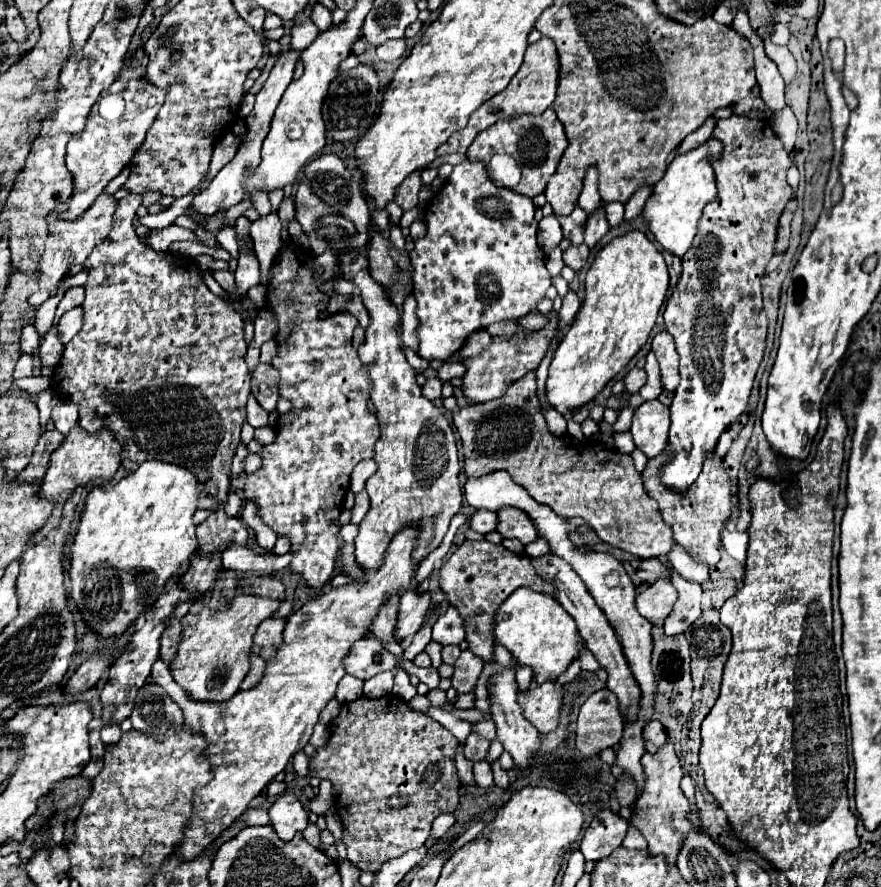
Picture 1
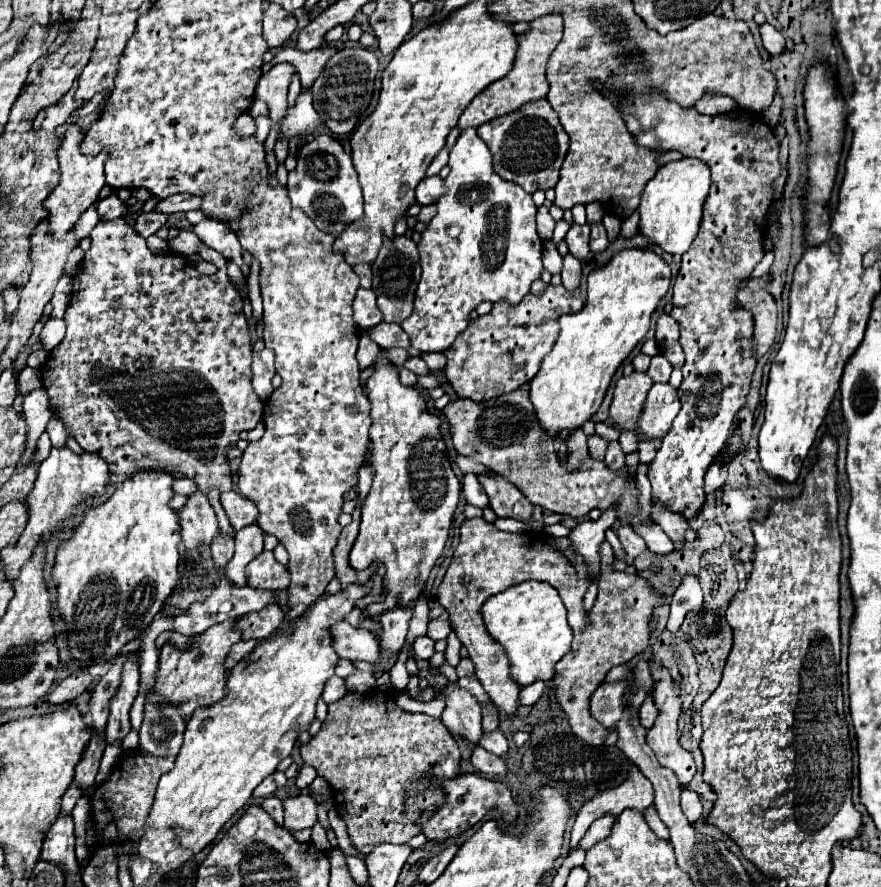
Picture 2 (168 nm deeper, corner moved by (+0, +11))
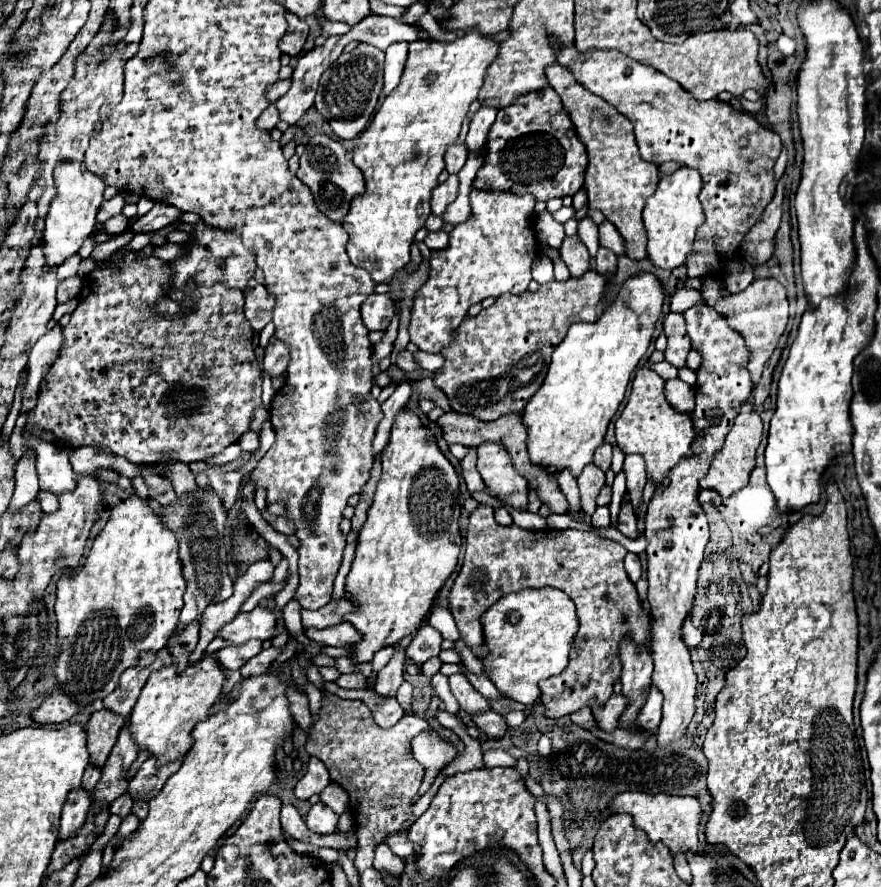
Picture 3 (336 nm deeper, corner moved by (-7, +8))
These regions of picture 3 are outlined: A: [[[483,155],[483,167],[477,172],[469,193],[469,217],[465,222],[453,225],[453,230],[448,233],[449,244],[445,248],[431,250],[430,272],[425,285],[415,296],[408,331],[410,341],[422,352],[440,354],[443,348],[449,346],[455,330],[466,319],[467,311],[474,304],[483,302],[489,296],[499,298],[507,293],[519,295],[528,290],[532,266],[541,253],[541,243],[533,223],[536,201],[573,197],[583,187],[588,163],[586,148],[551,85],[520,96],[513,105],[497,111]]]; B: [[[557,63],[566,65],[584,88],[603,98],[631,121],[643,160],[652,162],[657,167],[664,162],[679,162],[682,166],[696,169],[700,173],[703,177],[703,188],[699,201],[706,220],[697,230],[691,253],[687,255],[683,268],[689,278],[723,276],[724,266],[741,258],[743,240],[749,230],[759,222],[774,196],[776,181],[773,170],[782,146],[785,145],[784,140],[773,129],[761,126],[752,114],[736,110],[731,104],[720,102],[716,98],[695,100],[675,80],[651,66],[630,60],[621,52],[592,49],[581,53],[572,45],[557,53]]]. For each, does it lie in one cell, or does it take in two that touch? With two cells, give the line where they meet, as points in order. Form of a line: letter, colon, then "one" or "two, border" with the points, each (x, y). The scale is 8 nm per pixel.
A: two, border (473, 185), (484, 189), (512, 191), (516, 194), (531, 194), (535, 201)
B: one

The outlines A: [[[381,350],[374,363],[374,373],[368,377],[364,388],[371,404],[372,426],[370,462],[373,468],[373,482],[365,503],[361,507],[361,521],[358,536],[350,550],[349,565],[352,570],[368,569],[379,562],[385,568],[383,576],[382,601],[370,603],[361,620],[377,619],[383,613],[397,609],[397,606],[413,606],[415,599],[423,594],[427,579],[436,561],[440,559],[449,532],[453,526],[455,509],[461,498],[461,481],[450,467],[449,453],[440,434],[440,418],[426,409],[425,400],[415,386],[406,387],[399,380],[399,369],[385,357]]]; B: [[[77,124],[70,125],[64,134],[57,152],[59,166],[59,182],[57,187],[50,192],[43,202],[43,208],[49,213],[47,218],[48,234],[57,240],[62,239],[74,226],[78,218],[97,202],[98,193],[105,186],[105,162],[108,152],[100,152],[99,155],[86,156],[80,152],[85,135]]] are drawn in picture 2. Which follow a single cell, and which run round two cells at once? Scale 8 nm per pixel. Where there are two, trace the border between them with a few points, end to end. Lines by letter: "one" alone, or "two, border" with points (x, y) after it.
A: one
B: one

